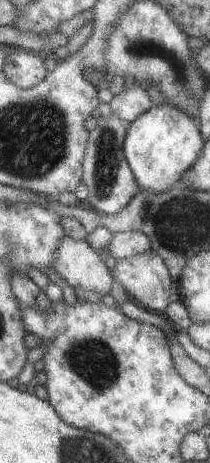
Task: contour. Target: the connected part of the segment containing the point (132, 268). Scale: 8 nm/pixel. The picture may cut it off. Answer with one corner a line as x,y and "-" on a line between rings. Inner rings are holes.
149,250
117,259
111,272
136,304
149,312
165,313
173,280
166,262
158,254

